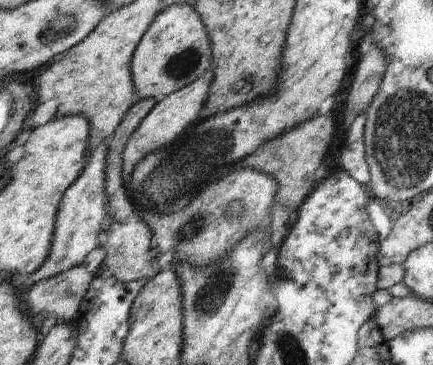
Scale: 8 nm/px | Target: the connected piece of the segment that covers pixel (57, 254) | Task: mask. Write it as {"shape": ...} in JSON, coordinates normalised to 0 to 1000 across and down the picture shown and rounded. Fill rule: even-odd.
{"shape":[[[236,389],[219,405],[215,422],[203,427],[203,444],[192,460],[182,488],[173,493],[150,526],[136,553],[134,578],[127,592],[127,630],[118,652],[118,685],[109,696],[99,729],[67,753],[55,778],[39,792],[58,805],[76,778],[97,767],[113,767],[162,734],[182,729],[196,701],[224,674],[224,658],[236,625],[240,595],[249,592],[247,548],[242,532],[242,441],[247,430],[247,392]]]}

